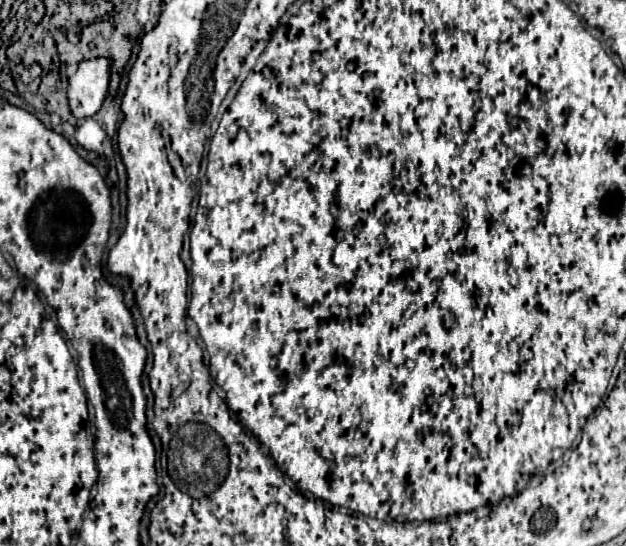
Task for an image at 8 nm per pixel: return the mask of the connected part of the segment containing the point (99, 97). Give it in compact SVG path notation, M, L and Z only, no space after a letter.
M107 58L81 62L77 72L69 78L69 86L67 86L71 114L75 118L93 116L105 100L107 86L109 86L109 60Z

